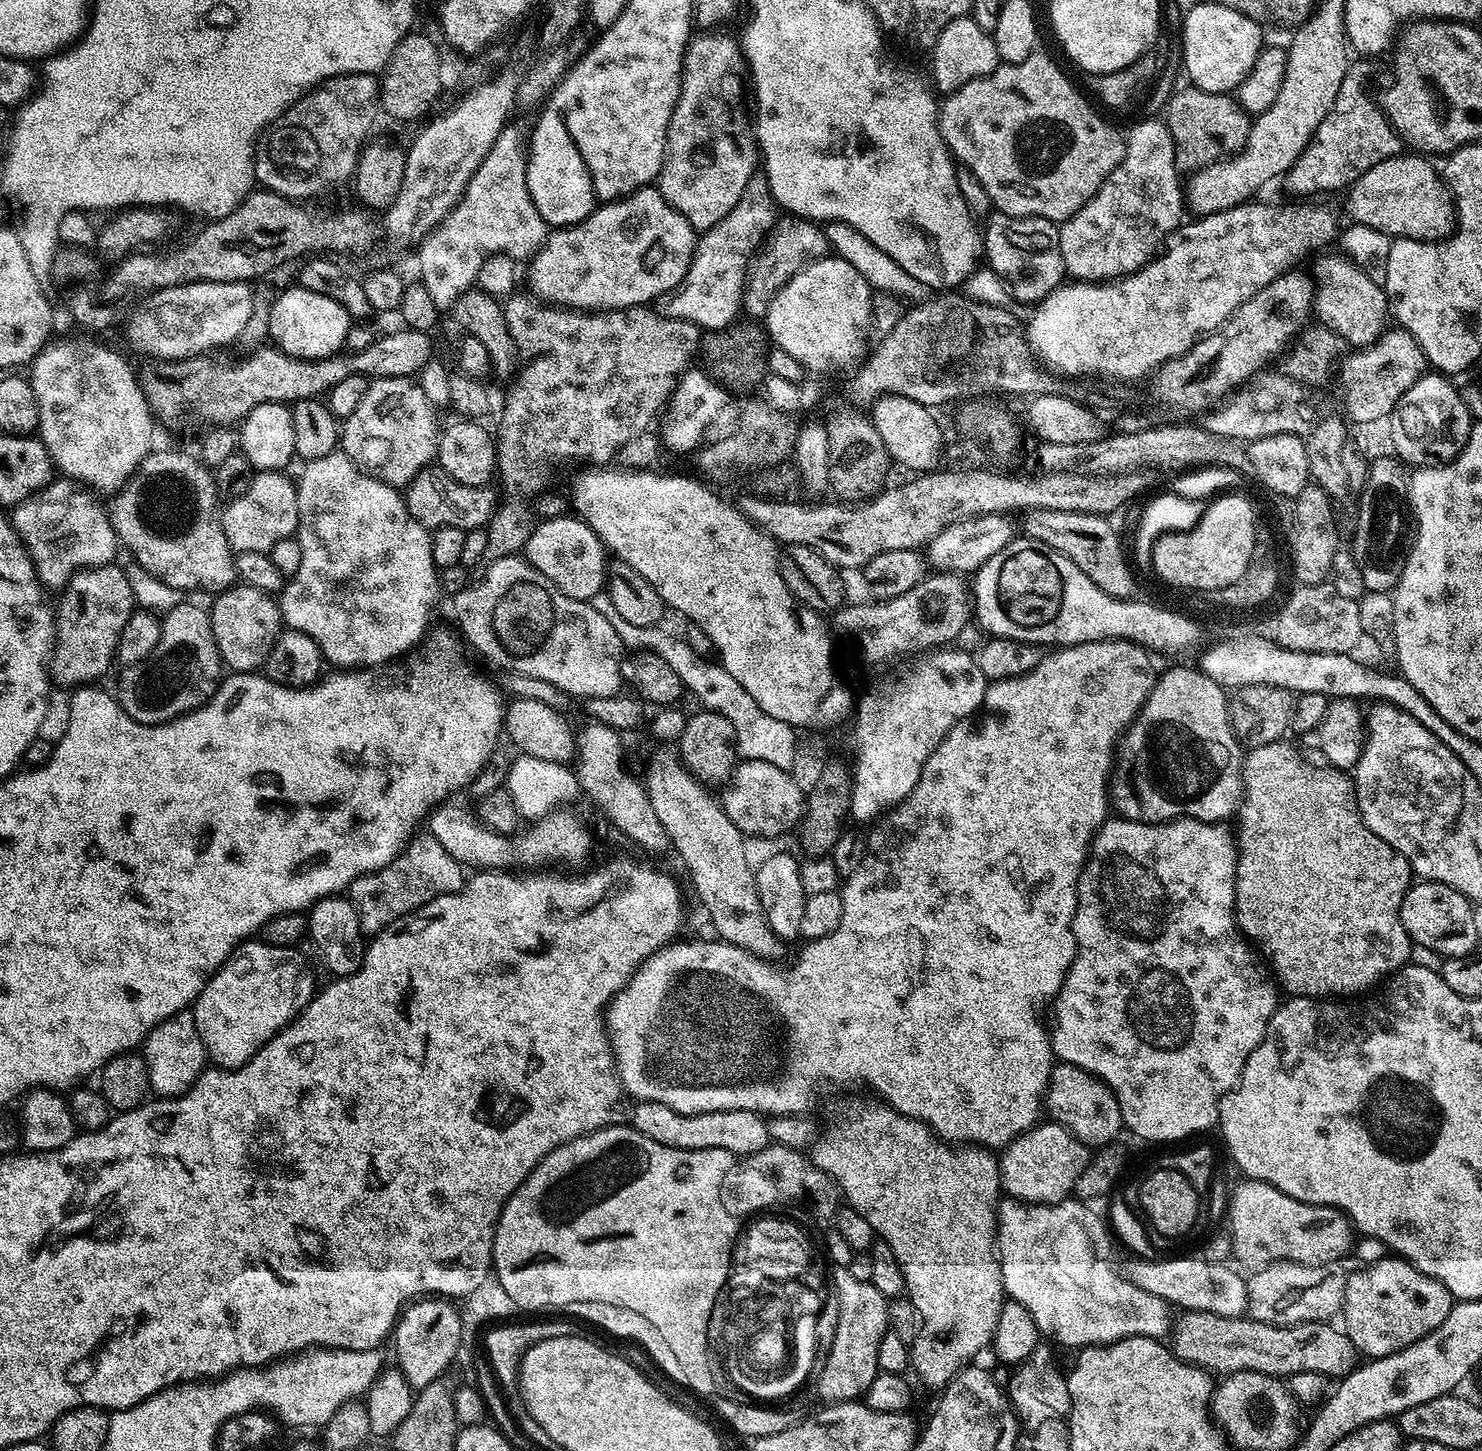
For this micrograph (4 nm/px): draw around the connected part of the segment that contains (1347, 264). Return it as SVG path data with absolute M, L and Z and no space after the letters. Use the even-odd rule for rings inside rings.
M1324 256L1316 264L1314 283L1314 316L1323 327L1334 330L1348 345L1357 349L1368 347L1383 336L1390 324L1390 305L1383 287L1376 284L1347 256Z

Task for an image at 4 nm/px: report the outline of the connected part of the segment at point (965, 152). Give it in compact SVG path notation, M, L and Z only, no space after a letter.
M1043 50L1033 52L1031 56L1017 64L1001 63L990 74L986 74L982 78L974 78L970 82L966 82L966 86L962 86L957 92L945 95L938 108L938 119L940 133L949 153L963 167L969 168L974 174L974 178L978 178L978 182L982 182L986 194L992 200L993 209L1011 216L1041 216L1053 222L1069 220L1075 212L1082 210L1082 206L1086 206L1086 202L1090 202L1090 198L1094 198L1094 194L1104 185L1106 178L1119 166L1124 157L1126 140L1122 132L1120 136L1119 130L1114 125L1107 124L1088 105L1087 98L1068 81L1067 74Z

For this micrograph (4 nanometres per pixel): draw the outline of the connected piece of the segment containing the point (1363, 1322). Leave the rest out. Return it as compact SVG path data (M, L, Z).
M1403 1258L1376 1260L1361 1272L1352 1272L1345 1282L1342 1331L1364 1358L1389 1356L1426 1334L1430 1334L1450 1314L1454 1297L1442 1281L1419 1272Z

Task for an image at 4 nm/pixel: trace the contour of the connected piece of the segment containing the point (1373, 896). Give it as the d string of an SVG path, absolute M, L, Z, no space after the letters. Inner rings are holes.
M1284 743L1249 748L1242 760L1244 791L1238 809L1240 832L1238 828L1236 923L1240 925L1245 937L1254 942L1255 947L1266 957L1279 987L1283 991L1285 988L1289 997L1352 998L1357 994L1367 993L1373 986L1379 985L1393 972L1399 972L1409 963L1413 943L1400 921L1400 907L1402 898L1414 883L1414 873L1408 859L1401 852L1395 852L1382 838L1378 838L1378 834L1374 834L1374 830L1366 826L1366 822L1362 822L1360 812L1356 809L1356 785L1353 777L1347 771L1325 766L1323 763L1311 764L1306 757L1299 756L1290 745Z

